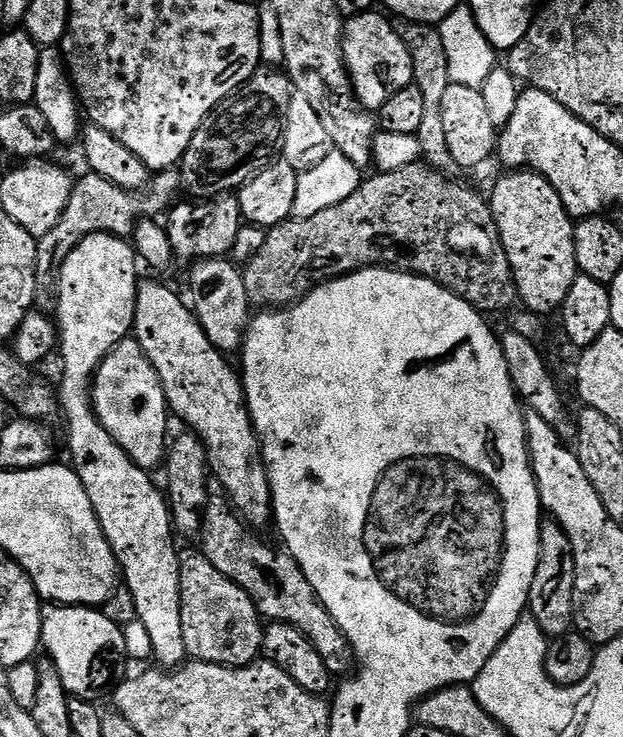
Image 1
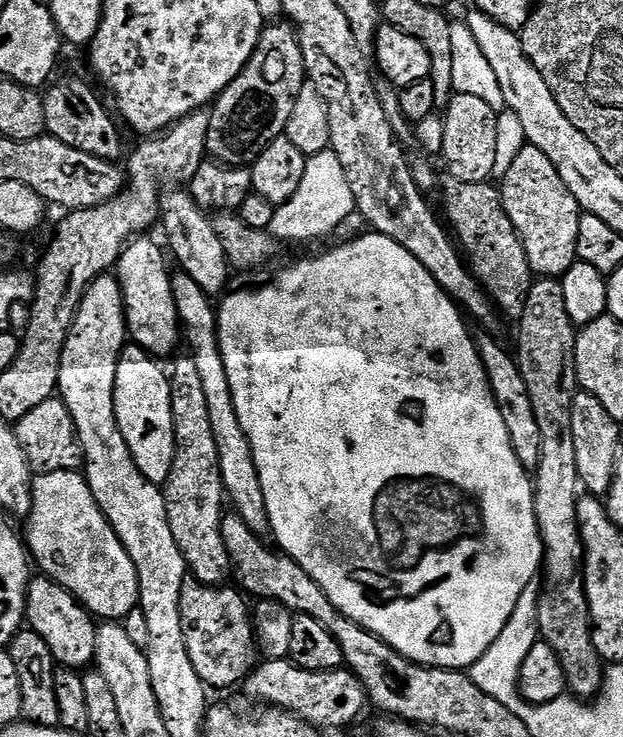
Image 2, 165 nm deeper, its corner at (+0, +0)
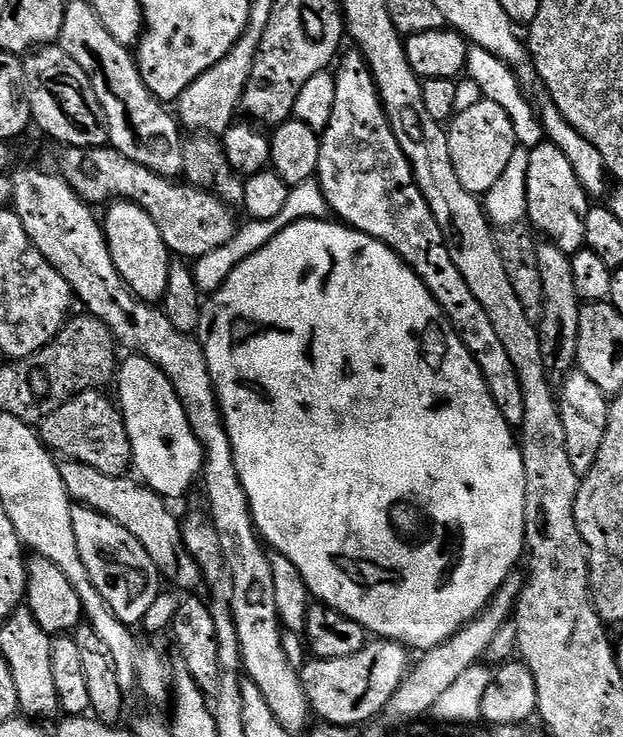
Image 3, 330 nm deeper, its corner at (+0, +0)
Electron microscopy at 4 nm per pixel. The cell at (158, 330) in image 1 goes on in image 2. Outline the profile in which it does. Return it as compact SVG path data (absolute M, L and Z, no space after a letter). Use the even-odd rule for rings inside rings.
M133 239L117 260L114 272L119 279L120 289L124 291L124 314L128 318L131 343L143 348L149 357L171 357L177 351L176 343L182 340L180 319L172 293L173 273L168 272L168 264L164 261L165 249L160 249L148 239Z

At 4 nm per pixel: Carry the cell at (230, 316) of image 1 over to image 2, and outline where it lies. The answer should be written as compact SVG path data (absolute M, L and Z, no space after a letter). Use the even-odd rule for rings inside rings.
M176 190L180 192L168 192L165 191L163 195L160 197L160 214L162 217L162 228L164 224L164 236L168 239L167 247L170 249L172 247L172 252L176 255L176 260L180 265L178 265L179 271L184 272L190 278L194 278L194 282L198 282L198 286L202 286L202 290L207 294L207 296L213 298L220 298L225 295L229 291L230 285L228 285L228 272L230 273L230 265L228 263L228 259L226 258L226 250L222 250L222 242L218 238L218 234L214 230L214 226L212 225L212 220L210 219L209 213L205 211L205 209L200 208L198 206L198 202L194 202L194 198L192 197L191 191L188 190Z

